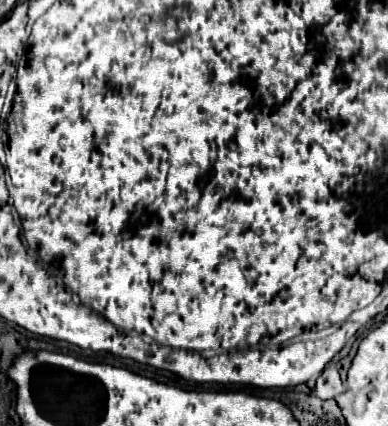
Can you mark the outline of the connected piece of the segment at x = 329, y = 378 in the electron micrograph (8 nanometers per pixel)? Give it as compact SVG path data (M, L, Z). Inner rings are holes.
M328 365L322 371L322 375L318 377L318 381L316 381L314 395L320 397L320 399L336 399L344 391L346 391L346 387L344 387L344 383L340 379L340 373L338 373L336 365Z

